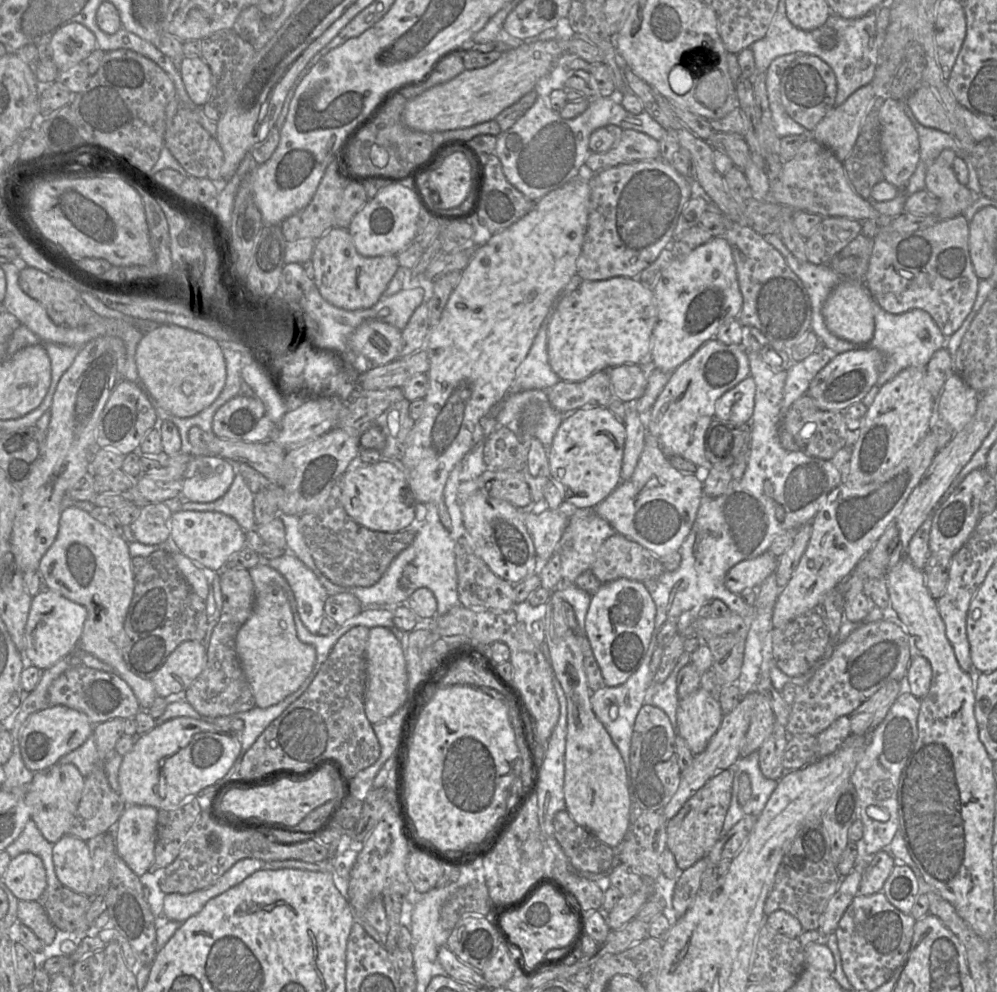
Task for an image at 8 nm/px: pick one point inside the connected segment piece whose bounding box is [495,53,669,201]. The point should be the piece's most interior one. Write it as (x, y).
(542, 151)

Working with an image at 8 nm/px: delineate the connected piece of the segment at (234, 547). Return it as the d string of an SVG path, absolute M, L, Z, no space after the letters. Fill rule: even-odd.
M178 511L170 521L170 541L200 566L221 572L229 558L247 545L245 532L235 519L220 512Z

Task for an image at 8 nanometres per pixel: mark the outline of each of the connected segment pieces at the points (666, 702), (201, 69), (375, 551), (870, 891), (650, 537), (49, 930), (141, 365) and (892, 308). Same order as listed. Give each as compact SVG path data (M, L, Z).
M684 652L669 677L661 684L653 683L655 686L654 694L652 696L652 706L661 709L666 713L673 728L677 734L677 720L676 711L679 703L677 692L677 675L678 672L687 664L691 662L690 655L692 653Z
M184 57L180 63L179 73L191 100L203 106L212 91L212 73L201 57Z
M340 479L320 509L300 516L300 531L316 566L332 583L342 587L370 587L379 581L396 556L412 544L422 522L414 521L407 529L394 533L369 530L346 513L341 492Z
M887 851L877 852L862 873L859 895L869 896L881 892L894 866L895 859L891 854Z
M646 433L646 443L631 478L621 481L613 492L592 510L607 521L615 532L648 549L658 558L678 552L696 519L703 497L703 483L693 474L674 468L663 453L658 440Z
M19 901L17 918L41 940L44 946L52 944L57 930L50 922L40 901Z
M163 324L145 334L136 349L139 378L159 404L174 416L195 416L209 407L222 392L227 368L219 343L201 333Z
M959 215L942 220L924 229L899 233L889 229L894 217L880 216L878 233L869 260L865 284L880 307L891 314L902 314L912 309L926 311L939 327L942 334L949 338L962 325L975 303L980 279L977 277L969 251L969 221Z

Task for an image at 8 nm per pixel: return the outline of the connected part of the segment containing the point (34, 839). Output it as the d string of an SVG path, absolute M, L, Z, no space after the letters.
M29 820L19 837L5 851L12 857L21 853L32 853L38 856L46 871L47 887L44 894L50 894L55 889L64 887L56 876L52 860L53 844L48 842L37 828L35 822Z

